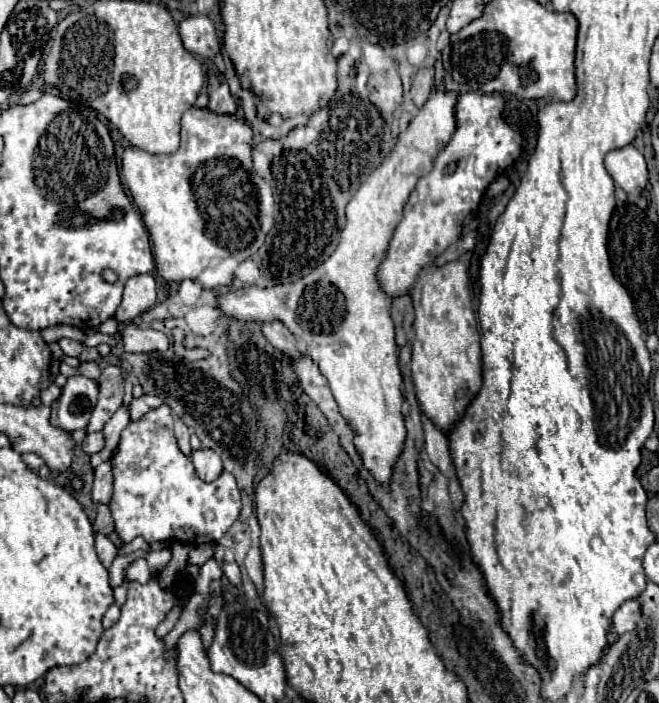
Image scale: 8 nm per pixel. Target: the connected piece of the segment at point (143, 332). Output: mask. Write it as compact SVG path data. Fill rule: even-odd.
M126 326L122 332L124 348L126 352L164 352L168 350L168 338L152 328L138 328L138 326Z

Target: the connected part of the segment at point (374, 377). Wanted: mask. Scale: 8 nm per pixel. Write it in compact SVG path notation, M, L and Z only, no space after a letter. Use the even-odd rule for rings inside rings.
M446 90L432 92L428 102L420 108L420 114L408 124L406 132L400 134L400 140L392 150L392 154L382 162L382 166L378 166L366 178L366 182L358 188L358 192L346 206L346 218L348 218L346 228L342 230L338 248L326 262L322 262L308 276L296 282L272 288L246 286L236 292L222 294L218 298L218 308L224 314L236 320L254 320L254 322L280 320L306 346L306 354L314 362L318 362L320 372L326 376L330 384L340 414L346 418L350 430L354 432L354 446L358 450L358 456L362 458L362 464L368 468L368 472L380 486L386 486L392 480L394 464L404 452L406 426L402 416L402 374L398 368L394 326L390 320L390 298L378 288L376 270L378 264L384 260L392 232L402 218L402 208L404 202L408 200L408 194L412 192L420 176L432 170L432 160L448 144L448 138L456 128L454 104L456 104L456 92Z

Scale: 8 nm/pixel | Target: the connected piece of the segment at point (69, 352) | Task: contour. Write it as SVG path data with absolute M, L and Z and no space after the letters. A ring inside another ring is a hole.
M62 338L58 344L60 344L60 348L64 350L64 354L66 354L66 356L80 356L80 352L84 350L82 342L76 342L76 340L68 340L68 338Z

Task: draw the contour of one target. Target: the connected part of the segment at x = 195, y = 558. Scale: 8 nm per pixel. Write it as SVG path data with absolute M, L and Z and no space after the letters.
M208 542L208 544L198 544L190 550L190 556L188 556L188 564L198 564L202 566L206 560L210 560L214 556L214 544Z

